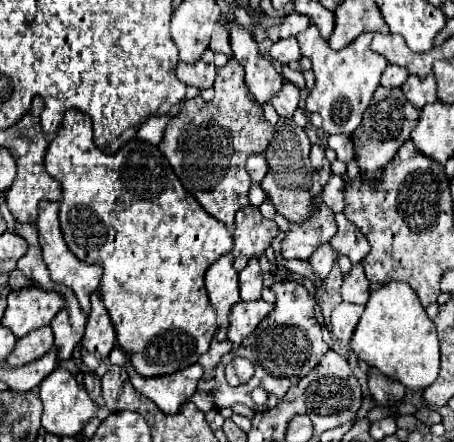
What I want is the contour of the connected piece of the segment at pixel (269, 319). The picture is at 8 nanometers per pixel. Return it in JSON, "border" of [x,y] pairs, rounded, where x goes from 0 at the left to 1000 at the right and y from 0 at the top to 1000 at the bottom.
{"border":[[[643,633],[608,638],[599,647],[599,656],[608,661],[608,692],[604,692],[599,710],[590,710],[568,733],[564,751],[555,760],[546,760],[546,769],[537,769],[537,778],[524,792],[515,792],[489,810],[489,824],[502,824],[515,805],[546,810],[559,824],[564,846],[555,851],[551,864],[515,873],[515,878],[507,869],[498,869],[493,851],[485,851],[476,860],[476,878],[467,882],[476,923],[498,923],[498,919],[515,919],[520,910],[533,910],[533,914],[551,919],[555,928],[568,928],[568,919],[551,900],[551,887],[568,873],[577,873],[590,887],[590,905],[581,914],[581,923],[604,923],[612,914],[612,905],[634,887],[634,878],[643,869],[652,869],[652,860],[661,860],[661,851],[674,851],[687,833],[696,833],[705,810],[722,796],[722,778],[709,769],[709,742],[692,724],[696,688],[683,674],[678,656],[665,643],[643,638]]]}

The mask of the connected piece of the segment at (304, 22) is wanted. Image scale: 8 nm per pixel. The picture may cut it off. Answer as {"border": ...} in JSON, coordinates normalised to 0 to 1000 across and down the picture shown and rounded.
{"border":[[[639,27],[639,32],[626,41],[621,59],[617,59],[617,86],[656,81],[656,77],[670,72],[678,59],[683,59],[683,45],[678,45],[678,41],[661,36],[656,27]]]}

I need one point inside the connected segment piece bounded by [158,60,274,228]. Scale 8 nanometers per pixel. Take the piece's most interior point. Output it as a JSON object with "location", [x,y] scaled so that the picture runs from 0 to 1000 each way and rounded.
{"location":[456,326]}

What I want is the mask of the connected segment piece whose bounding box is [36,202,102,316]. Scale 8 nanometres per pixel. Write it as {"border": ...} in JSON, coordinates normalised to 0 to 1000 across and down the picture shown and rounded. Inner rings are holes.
{"border":[[[93,457],[88,462],[88,489],[84,489],[79,516],[84,516],[88,557],[93,557],[93,584],[97,584],[97,597],[101,597],[106,615],[110,615],[110,629],[128,643],[150,647],[167,665],[181,706],[194,715],[198,710],[198,665],[216,656],[216,643],[220,643],[220,629],[225,629],[225,606],[220,606],[220,597],[207,597],[207,602],[194,597],[189,602],[189,597],[181,597],[181,588],[167,588],[167,579],[159,579],[159,570],[150,570],[150,557],[141,552],[141,538],[137,538],[137,525],[132,525],[128,471],[132,471],[128,457]]]}

